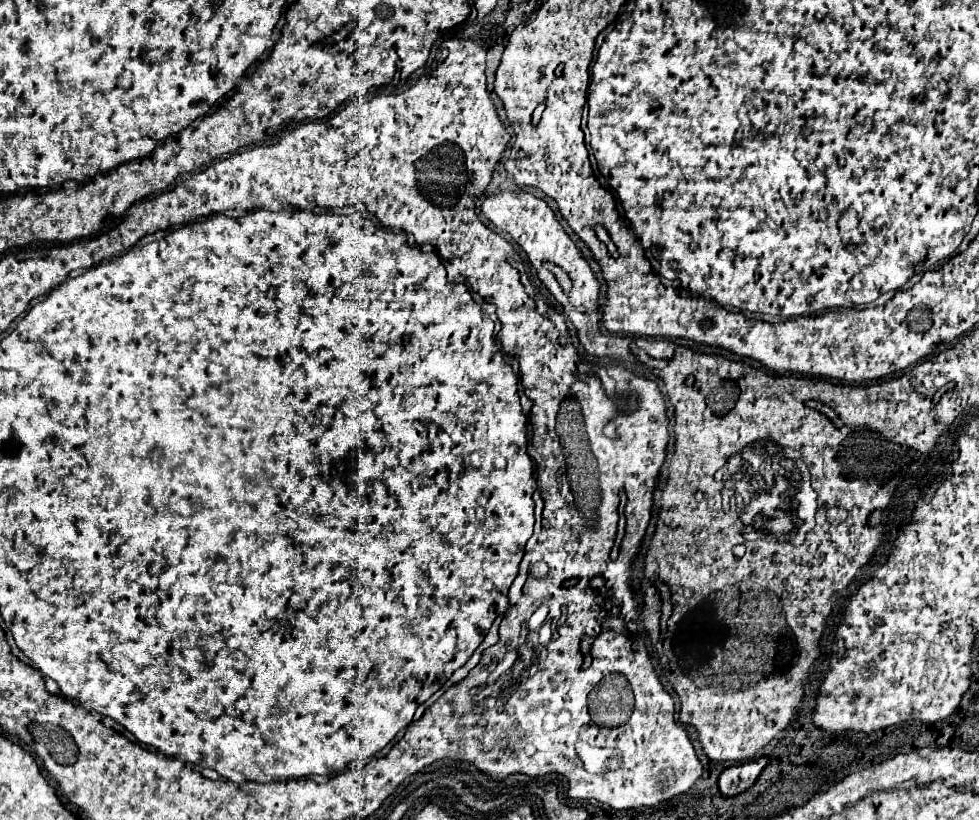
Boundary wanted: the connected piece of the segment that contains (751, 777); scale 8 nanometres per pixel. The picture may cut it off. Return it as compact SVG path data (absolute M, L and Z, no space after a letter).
M761 756L753 762L745 762L745 764L737 764L737 766L727 768L719 778L721 794L723 796L737 796L743 790L751 788L767 764L769 764L769 758Z

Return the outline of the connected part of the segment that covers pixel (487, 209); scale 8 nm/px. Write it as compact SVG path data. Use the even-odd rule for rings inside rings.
M505 190L505 192L497 192L489 198L485 198L483 204L481 204L481 212L499 230L511 234L511 238L527 252L529 262L537 270L539 280L547 286L551 296L563 306L563 314L575 326L577 338L579 338L579 342L581 342L581 346L585 348L587 354L609 356L609 358L629 358L629 356L633 356L633 352L629 350L631 340L623 340L619 336L603 336L603 332L599 328L599 290L601 290L601 284L599 284L595 272L591 270L587 258L581 254L577 244L571 240L571 236L559 224L557 216L553 214L553 210L547 206L545 200L541 200L541 198L537 198L529 192L507 192ZM545 262L555 262L569 274L569 278L573 280L571 294L565 294L561 290L553 272L549 272L545 268Z

